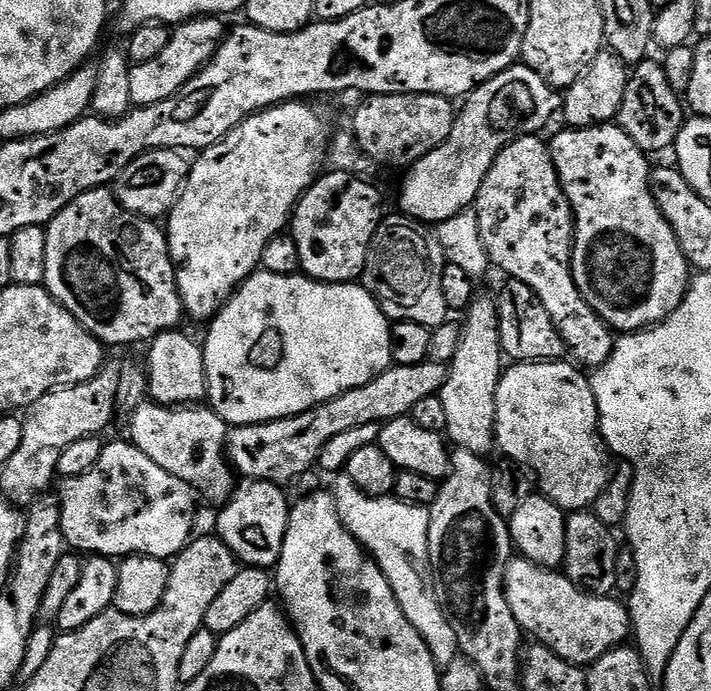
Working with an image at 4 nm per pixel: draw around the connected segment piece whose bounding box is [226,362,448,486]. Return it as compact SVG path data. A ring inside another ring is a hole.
M425 362L418 366L395 365L376 376L369 384L344 392L333 400L322 402L297 416L271 420L261 424L238 424L229 427L226 455L229 464L244 480L261 480L288 486L291 480L307 474L317 467L322 446L354 426L385 425L389 420L407 417L422 398L437 395L446 382L445 365Z

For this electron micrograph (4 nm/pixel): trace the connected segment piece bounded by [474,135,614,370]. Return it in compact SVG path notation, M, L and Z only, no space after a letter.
M539 135L518 136L501 150L482 182L480 193L476 195L474 211L489 261L495 267L497 264L505 272L505 277L526 282L526 286L538 294L542 306L546 306L546 314L550 314L558 334L562 334L562 342L571 359L585 369L595 370L606 362L606 358L610 358L614 332L586 302L586 298L582 298L572 277L572 236L576 232L576 221L572 218L572 207L564 187L560 185L560 176L552 161L552 149L540 139Z

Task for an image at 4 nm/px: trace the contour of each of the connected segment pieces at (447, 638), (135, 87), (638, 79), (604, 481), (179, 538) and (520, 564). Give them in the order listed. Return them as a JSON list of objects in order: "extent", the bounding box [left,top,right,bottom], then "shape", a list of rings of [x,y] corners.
[{"extent":[330,474,460,666],"shape":[[[340,474],[335,477],[336,485],[330,488],[333,496],[336,497],[336,512],[340,515],[340,521],[347,526],[348,532],[368,553],[371,559],[375,560],[376,565],[386,574],[394,594],[398,598],[398,606],[402,606],[402,614],[418,630],[418,634],[426,642],[426,646],[432,655],[432,661],[438,666],[445,666],[454,662],[460,652],[460,643],[454,634],[454,626],[451,619],[444,612],[444,607],[440,605],[440,597],[435,591],[424,592],[424,587],[429,587],[430,580],[427,575],[420,573],[420,568],[427,569],[428,563],[428,531],[430,530],[430,511],[427,508],[410,506],[406,502],[396,499],[395,495],[390,496],[368,496],[347,474]]]},{"extent":[130,16,226,105],"shape":[[[197,16],[177,24],[172,28],[172,37],[166,50],[162,50],[158,58],[150,62],[132,64],[130,98],[133,105],[157,104],[178,94],[178,90],[182,90],[182,86],[186,86],[186,82],[197,76],[214,58],[226,35],[224,22],[223,19],[214,16]]]},{"extent":[615,58,686,154],"shape":[[[649,58],[631,69],[615,123],[646,154],[664,152],[675,145],[678,134],[686,123],[686,104],[681,93],[670,86],[666,70],[659,59]]]},{"extent":[496,362,610,513],"shape":[[[516,362],[508,367],[503,369],[496,391],[498,448],[504,451],[503,455],[507,459],[515,460],[523,468],[527,468],[538,481],[539,491],[564,509],[565,513],[591,509],[598,494],[606,490],[610,475],[610,449],[600,434],[600,415],[592,393],[591,379],[572,362]]]},{"extent":[58,439,198,561],"shape":[[[127,439],[105,443],[98,462],[94,462],[86,474],[65,479],[63,483],[64,489],[58,495],[60,529],[65,545],[77,553],[109,558],[149,556],[171,561],[179,557],[193,539],[192,527],[196,524],[198,505],[195,490],[182,482],[182,478],[174,478],[174,474],[162,470],[158,462],[150,462],[150,458],[146,458],[146,454],[142,454],[142,450],[135,448]]]},{"extent":[504,558,632,665],"shape":[[[514,558],[509,562],[504,575],[504,593],[518,626],[527,635],[529,632],[533,641],[546,645],[550,650],[554,650],[554,654],[571,664],[592,665],[595,660],[602,658],[602,654],[621,647],[627,641],[624,639],[627,636],[629,639],[632,632],[632,617],[623,603],[612,600],[616,598],[611,595],[593,596],[574,582],[570,582],[563,571],[543,568],[523,558]]]}]

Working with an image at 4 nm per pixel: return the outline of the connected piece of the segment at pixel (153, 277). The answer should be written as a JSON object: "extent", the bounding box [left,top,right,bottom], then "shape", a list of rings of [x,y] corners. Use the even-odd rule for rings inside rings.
{"extent":[43,187,185,346],"shape":[[[111,187],[95,188],[89,192],[78,194],[74,202],[67,206],[46,225],[46,274],[44,275],[43,287],[47,288],[50,295],[56,299],[57,304],[69,312],[83,328],[94,338],[98,338],[105,346],[111,344],[140,344],[150,342],[160,332],[170,332],[181,327],[180,319],[185,319],[184,303],[178,290],[176,281],[176,263],[168,249],[168,237],[165,229],[157,221],[147,220],[145,216],[136,216],[130,210],[126,210],[116,200],[116,193]]]}

